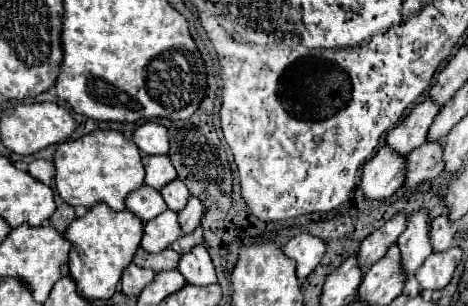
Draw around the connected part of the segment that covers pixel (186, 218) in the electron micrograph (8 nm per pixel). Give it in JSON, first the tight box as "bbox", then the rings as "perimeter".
{"bbox":[178,197,206,235],"perimeter":[[[196,197],[188,199],[188,205],[178,213],[178,223],[180,223],[184,235],[190,235],[200,225],[204,211],[206,209],[202,209],[200,199],[196,199]]]}

